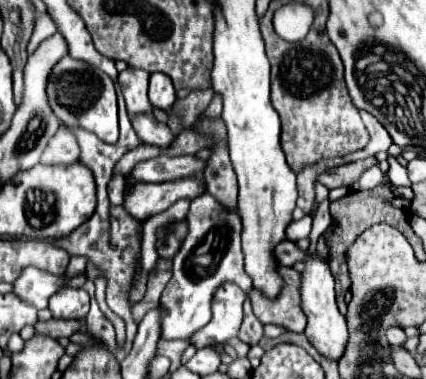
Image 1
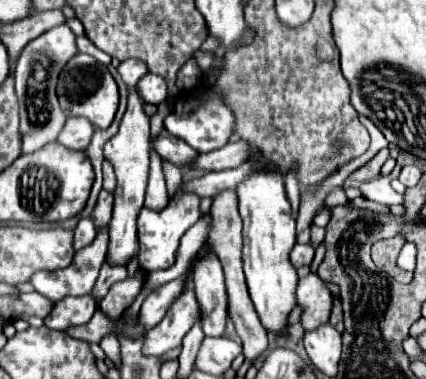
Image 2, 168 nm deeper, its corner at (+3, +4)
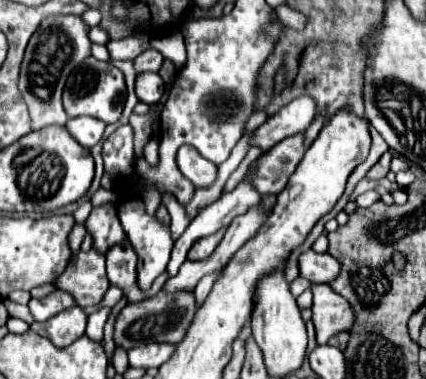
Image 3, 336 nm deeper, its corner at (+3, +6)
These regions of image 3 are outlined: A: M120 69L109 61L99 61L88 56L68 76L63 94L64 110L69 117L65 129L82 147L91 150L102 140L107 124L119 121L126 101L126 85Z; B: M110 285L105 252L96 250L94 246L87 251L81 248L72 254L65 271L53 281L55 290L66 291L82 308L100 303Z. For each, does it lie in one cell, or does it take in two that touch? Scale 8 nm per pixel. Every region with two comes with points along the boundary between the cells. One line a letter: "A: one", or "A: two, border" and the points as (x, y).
A: two, border (69, 118), (88, 115), (94, 116), (106, 124)
B: one

